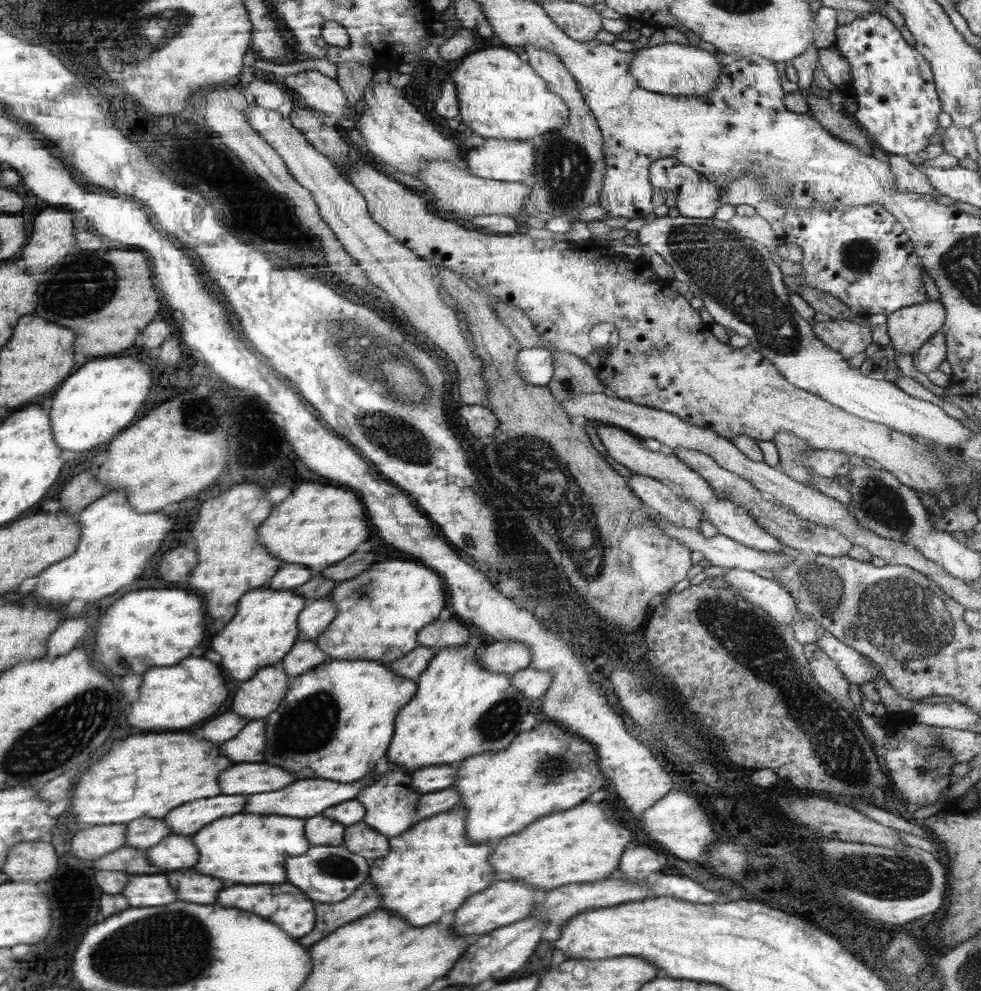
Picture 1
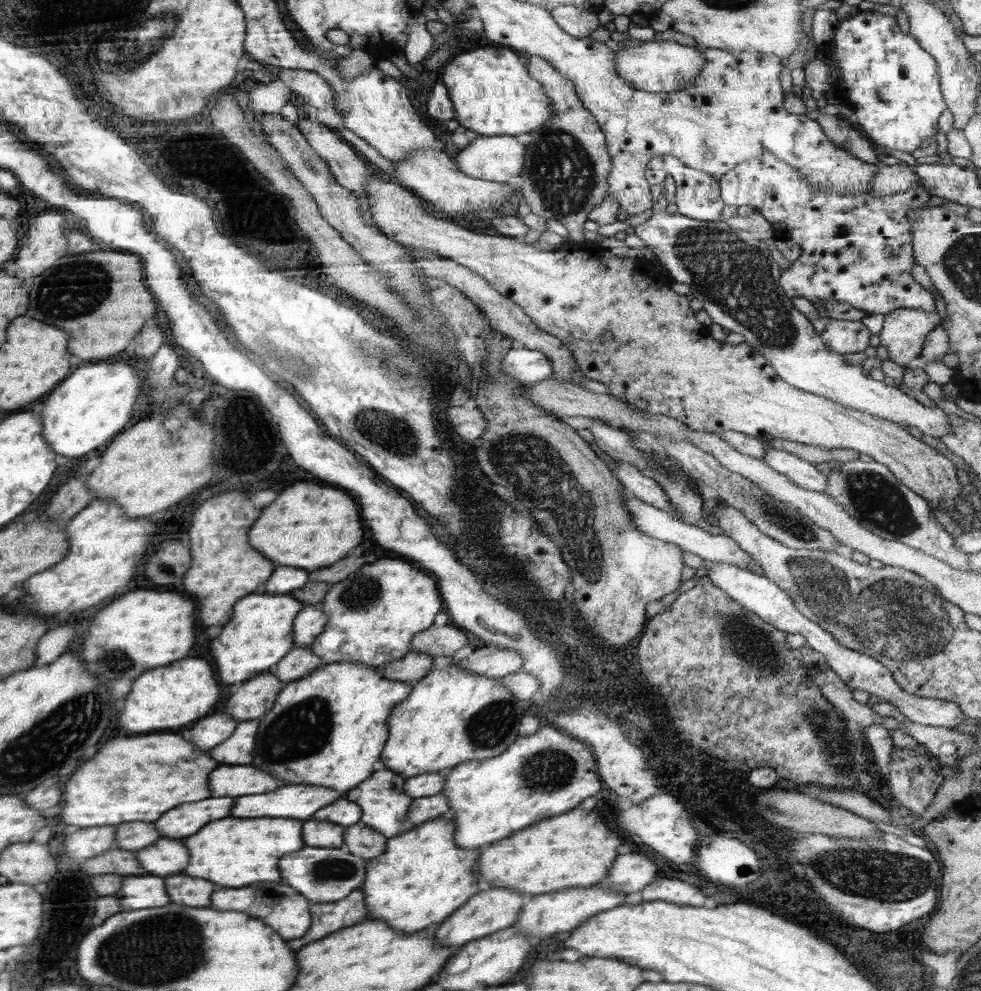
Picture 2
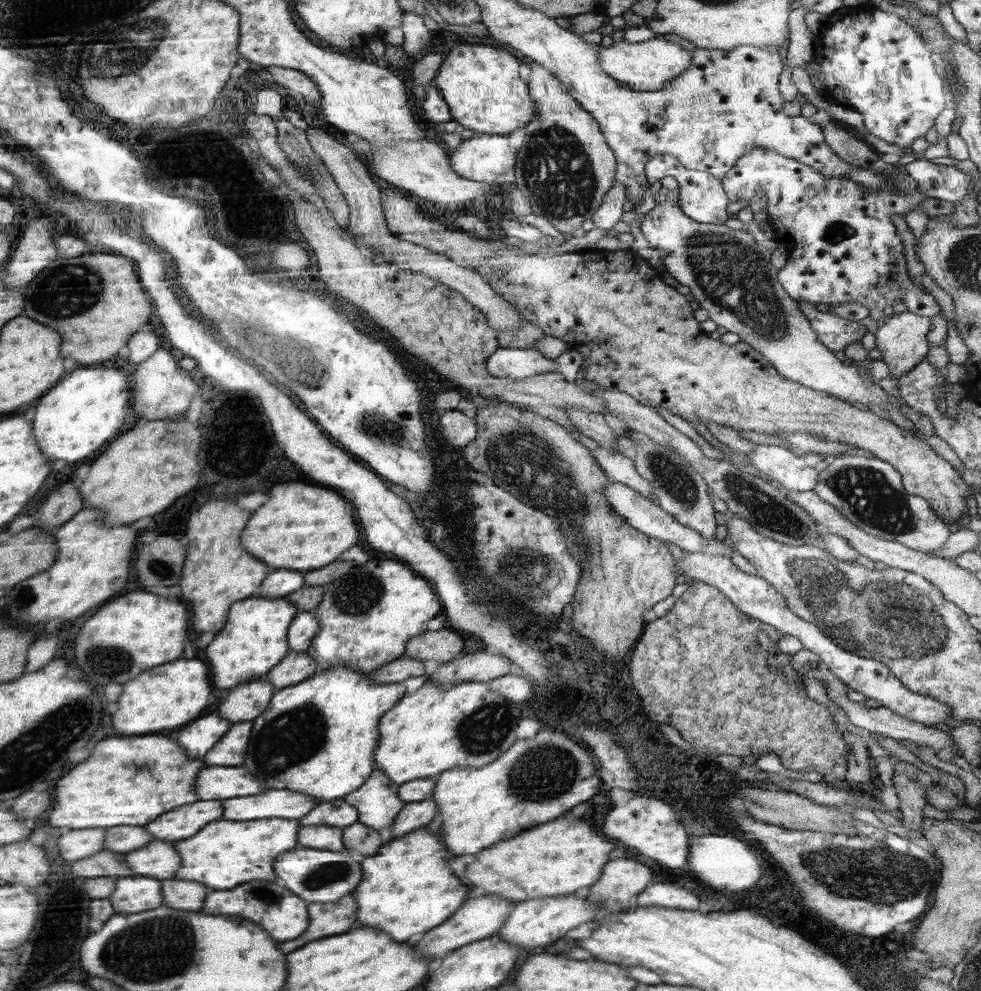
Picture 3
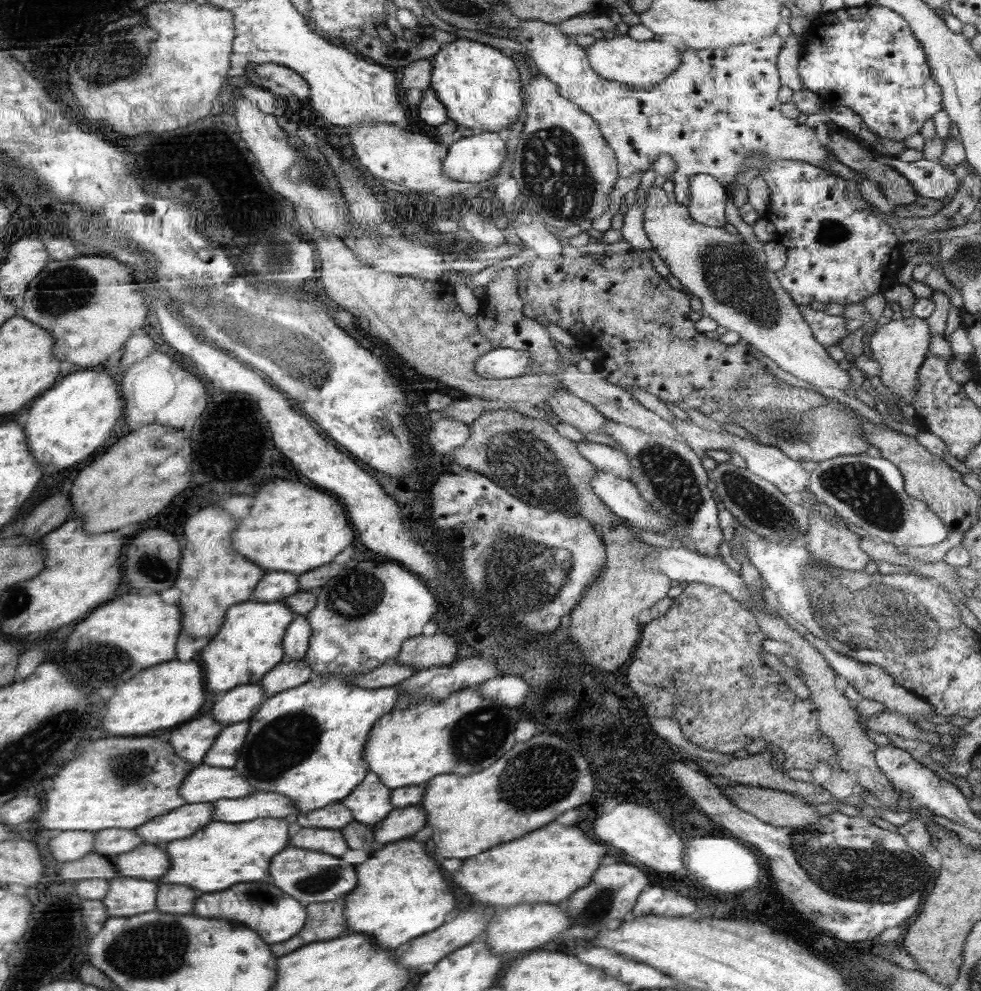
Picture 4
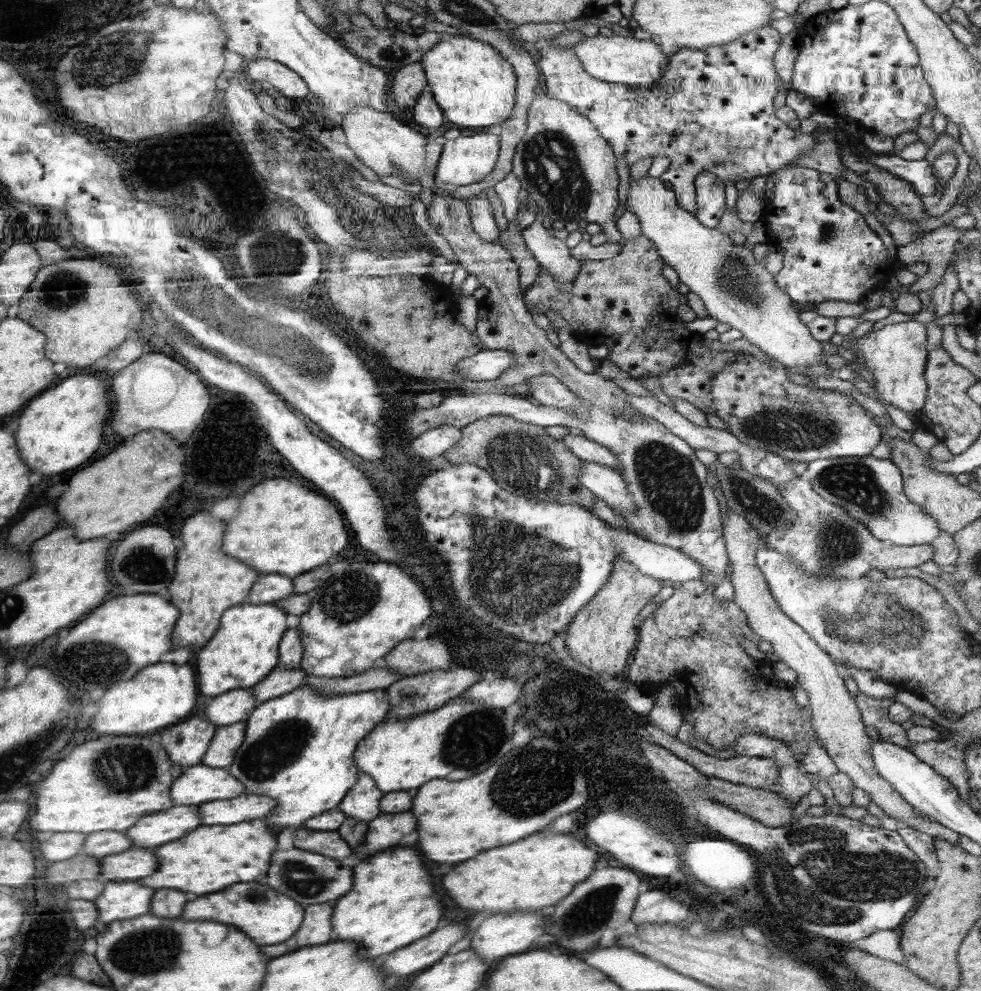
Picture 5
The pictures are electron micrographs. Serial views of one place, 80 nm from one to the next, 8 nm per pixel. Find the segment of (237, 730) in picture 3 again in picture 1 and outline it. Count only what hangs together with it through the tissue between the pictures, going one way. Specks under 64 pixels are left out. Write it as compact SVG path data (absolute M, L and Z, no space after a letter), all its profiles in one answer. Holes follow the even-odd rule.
M254 719L232 742L226 742L224 748L228 750L228 758L236 758L236 762L260 762L264 756L266 723L265 719Z

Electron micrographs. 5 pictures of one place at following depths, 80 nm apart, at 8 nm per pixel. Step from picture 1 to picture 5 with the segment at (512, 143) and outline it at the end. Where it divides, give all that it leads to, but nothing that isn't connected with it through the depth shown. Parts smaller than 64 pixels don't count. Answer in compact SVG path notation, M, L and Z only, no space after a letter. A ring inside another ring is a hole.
M477 131L472 136L460 135L456 139L444 139L441 156L437 161L437 170L435 180L448 188L466 186L484 180L496 166L500 152L500 139L494 133L486 131Z

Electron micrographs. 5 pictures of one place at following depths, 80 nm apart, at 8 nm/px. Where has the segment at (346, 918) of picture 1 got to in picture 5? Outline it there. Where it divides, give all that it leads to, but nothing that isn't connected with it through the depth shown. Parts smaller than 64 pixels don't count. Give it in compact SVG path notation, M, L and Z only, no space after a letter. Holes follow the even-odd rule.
M334 902L308 906L308 918L304 918L304 930L300 930L300 934L296 934L292 942L264 946L264 950L268 950L272 958L278 958L298 948L304 948L304 946L316 946L316 944L330 942L334 936L332 934L332 912L334 912Z

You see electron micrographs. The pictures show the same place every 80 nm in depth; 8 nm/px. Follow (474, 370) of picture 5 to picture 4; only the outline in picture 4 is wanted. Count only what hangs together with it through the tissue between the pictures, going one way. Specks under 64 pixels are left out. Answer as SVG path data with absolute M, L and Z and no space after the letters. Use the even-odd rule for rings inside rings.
M496 347L475 362L475 371L484 378L516 379L529 373L530 352Z

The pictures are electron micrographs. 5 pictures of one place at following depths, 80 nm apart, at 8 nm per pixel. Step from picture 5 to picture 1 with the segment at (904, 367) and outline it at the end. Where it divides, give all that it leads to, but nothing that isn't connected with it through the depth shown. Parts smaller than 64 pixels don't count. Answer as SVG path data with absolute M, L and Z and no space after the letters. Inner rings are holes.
M928 300L916 306L906 306L888 314L886 328L892 348L901 355L911 355L940 333L946 319L941 302Z

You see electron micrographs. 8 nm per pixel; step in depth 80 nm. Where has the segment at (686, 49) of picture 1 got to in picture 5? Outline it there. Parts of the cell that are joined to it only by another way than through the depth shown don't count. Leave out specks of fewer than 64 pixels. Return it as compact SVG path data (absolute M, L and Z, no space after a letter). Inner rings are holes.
M598 35L596 37L586 37L578 44L571 46L588 74L593 78L598 78L602 82L612 84L628 85L630 87L651 87L660 78L660 71L665 64L671 64L669 56L665 51L666 44L655 44L651 39L639 40L635 37L624 37L612 35L610 37Z

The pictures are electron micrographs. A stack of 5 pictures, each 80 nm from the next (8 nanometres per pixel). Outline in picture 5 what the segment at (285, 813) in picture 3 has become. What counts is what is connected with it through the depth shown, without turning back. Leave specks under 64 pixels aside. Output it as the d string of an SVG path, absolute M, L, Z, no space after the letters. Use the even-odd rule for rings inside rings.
M242 794L232 800L216 800L200 806L204 810L204 826L210 824L238 824L254 818L266 818L268 812L276 806L274 798L258 794Z

